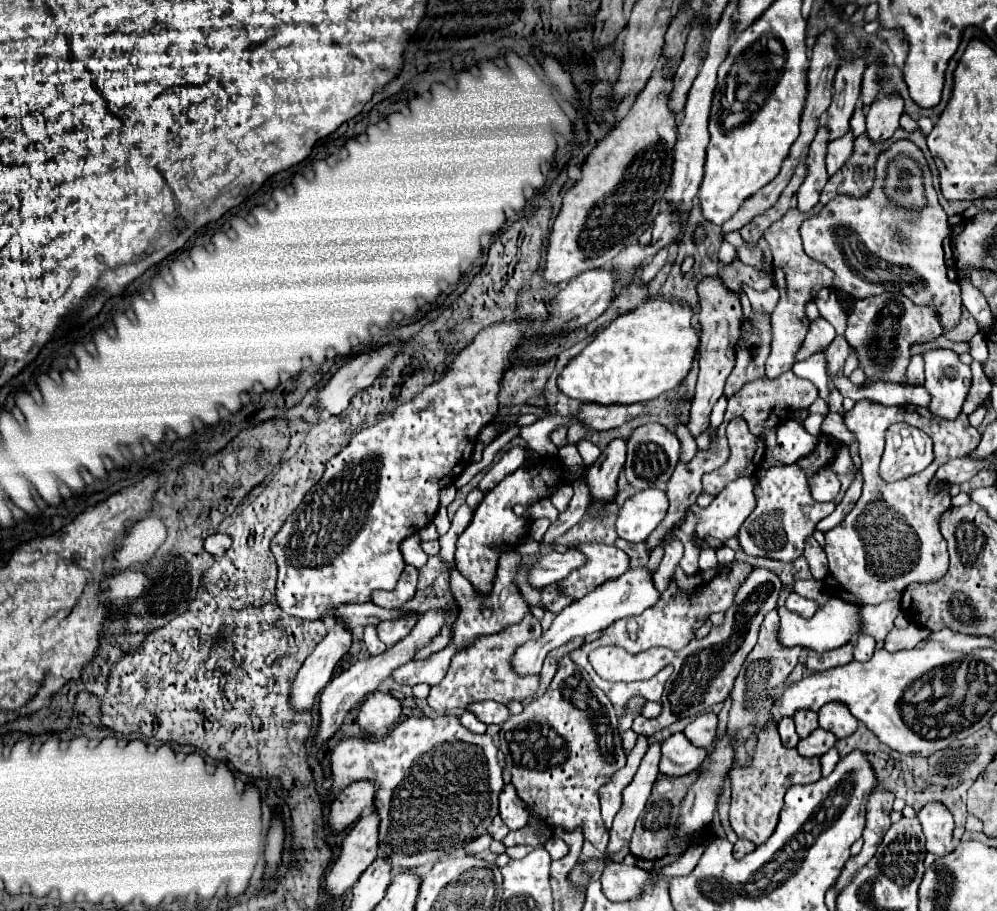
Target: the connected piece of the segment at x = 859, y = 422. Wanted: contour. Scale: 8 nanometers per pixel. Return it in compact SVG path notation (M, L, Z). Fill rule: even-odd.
M858 401L846 415L846 427L854 431L860 459L862 459L862 495L846 519L826 533L826 555L830 575L856 597L858 605L878 605L890 599L898 599L910 583L932 583L948 571L946 541L938 529L938 517L950 507L948 493L932 493L926 489L936 469L950 459L964 457L976 449L980 433L970 425L968 415L960 415L954 421L934 415L926 407L918 405L894 405L886 407L874 401ZM904 421L918 427L934 441L936 459L914 477L886 483L878 475L880 453L884 451L884 431L888 425Z

